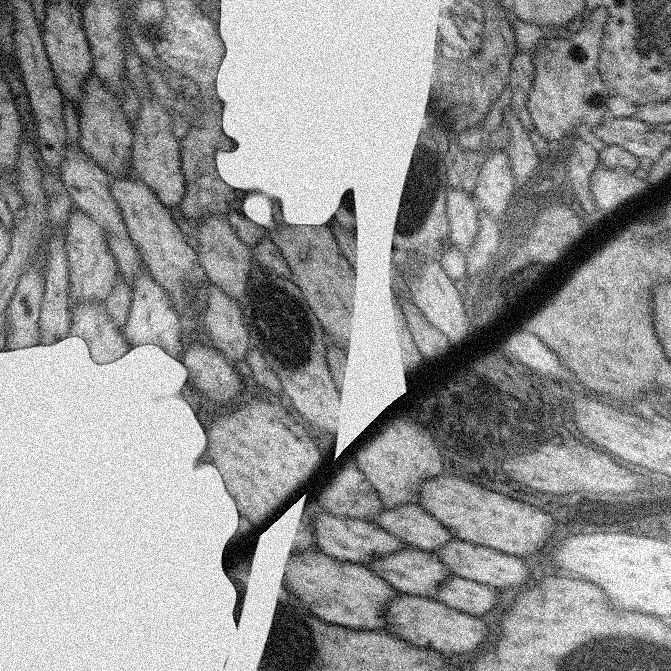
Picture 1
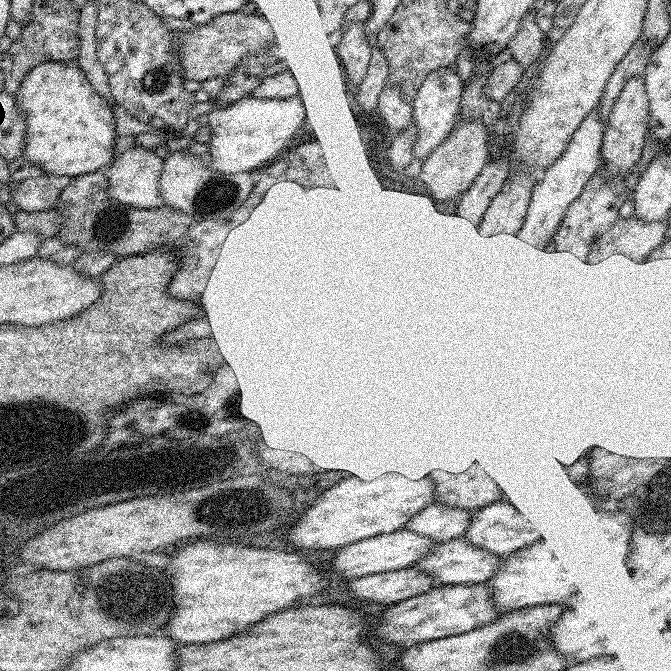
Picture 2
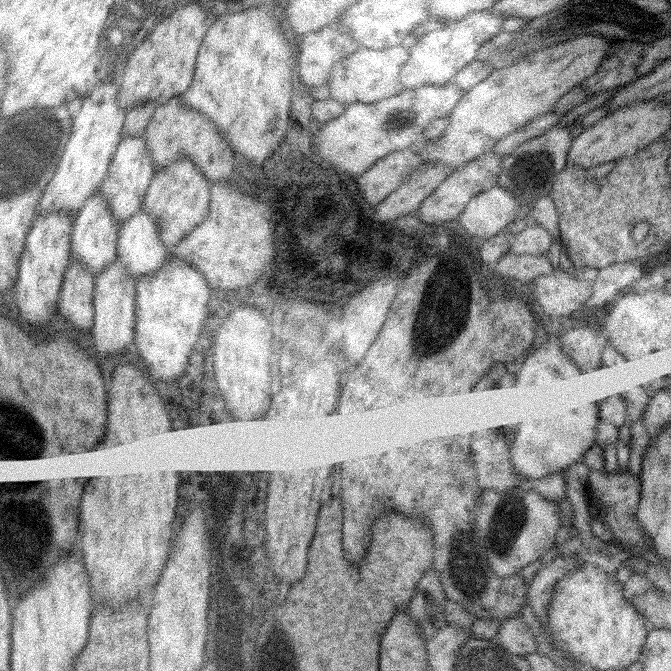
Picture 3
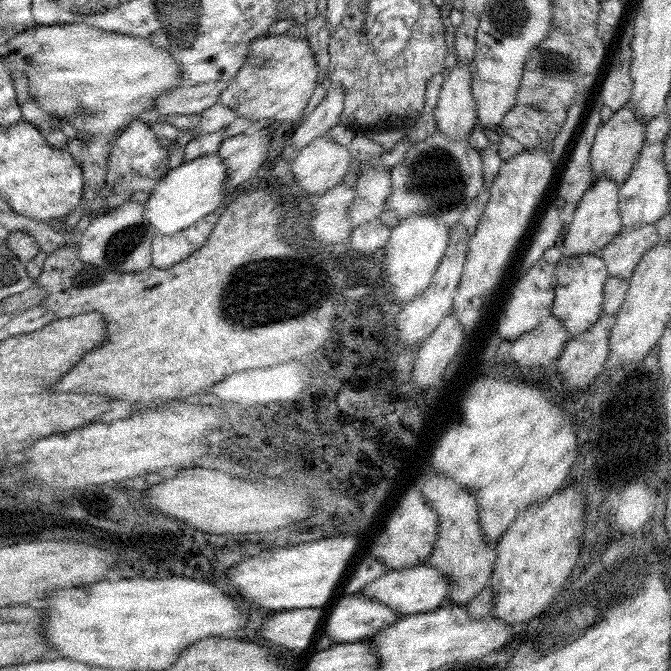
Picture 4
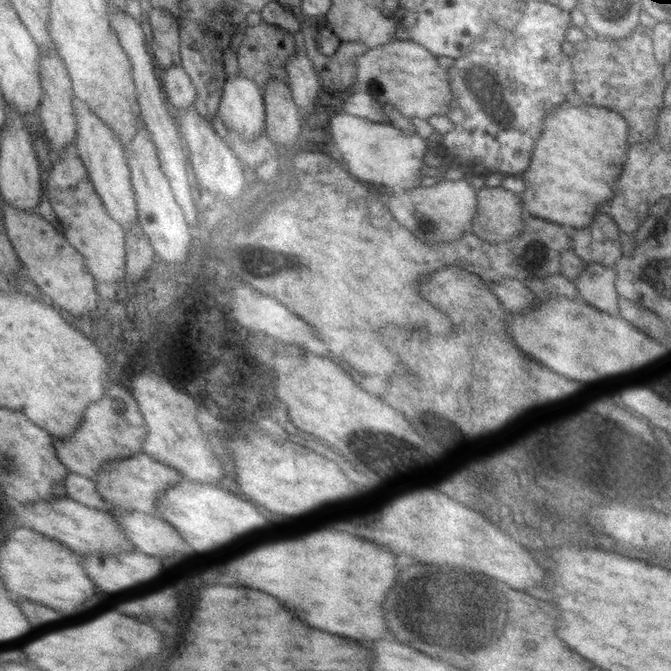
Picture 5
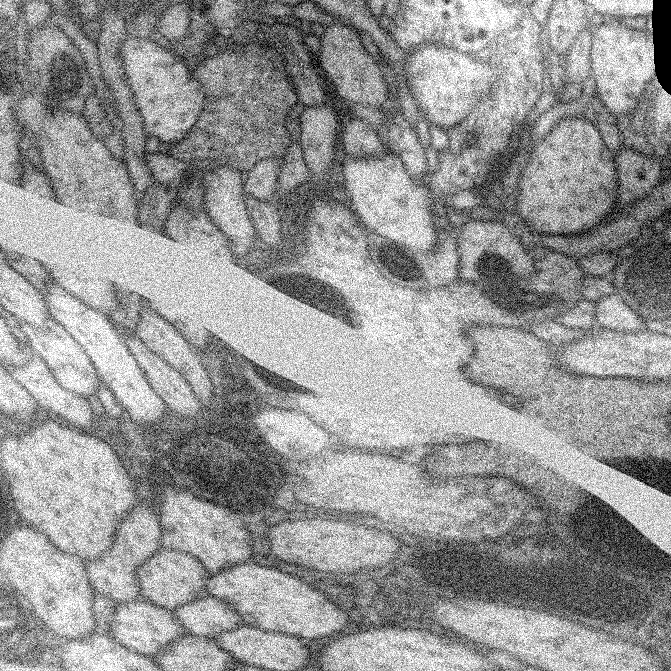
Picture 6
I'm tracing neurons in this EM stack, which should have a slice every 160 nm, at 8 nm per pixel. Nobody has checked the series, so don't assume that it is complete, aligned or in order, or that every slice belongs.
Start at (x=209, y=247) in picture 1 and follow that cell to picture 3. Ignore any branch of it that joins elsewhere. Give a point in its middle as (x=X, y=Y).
(x=444, y=53)

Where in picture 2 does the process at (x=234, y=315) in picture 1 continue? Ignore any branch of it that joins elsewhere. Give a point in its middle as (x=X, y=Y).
(x=592, y=215)

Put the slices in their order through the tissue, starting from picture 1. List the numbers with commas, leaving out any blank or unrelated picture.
1, 4, 3, 6, 2, 5

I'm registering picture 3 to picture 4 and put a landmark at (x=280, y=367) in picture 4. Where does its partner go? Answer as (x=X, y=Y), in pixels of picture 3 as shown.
(x=367, y=341)

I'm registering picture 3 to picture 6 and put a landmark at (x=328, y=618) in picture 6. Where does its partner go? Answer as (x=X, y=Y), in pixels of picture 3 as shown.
(x=165, y=343)

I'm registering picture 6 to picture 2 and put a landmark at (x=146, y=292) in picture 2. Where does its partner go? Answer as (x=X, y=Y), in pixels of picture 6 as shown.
(x=474, y=349)

